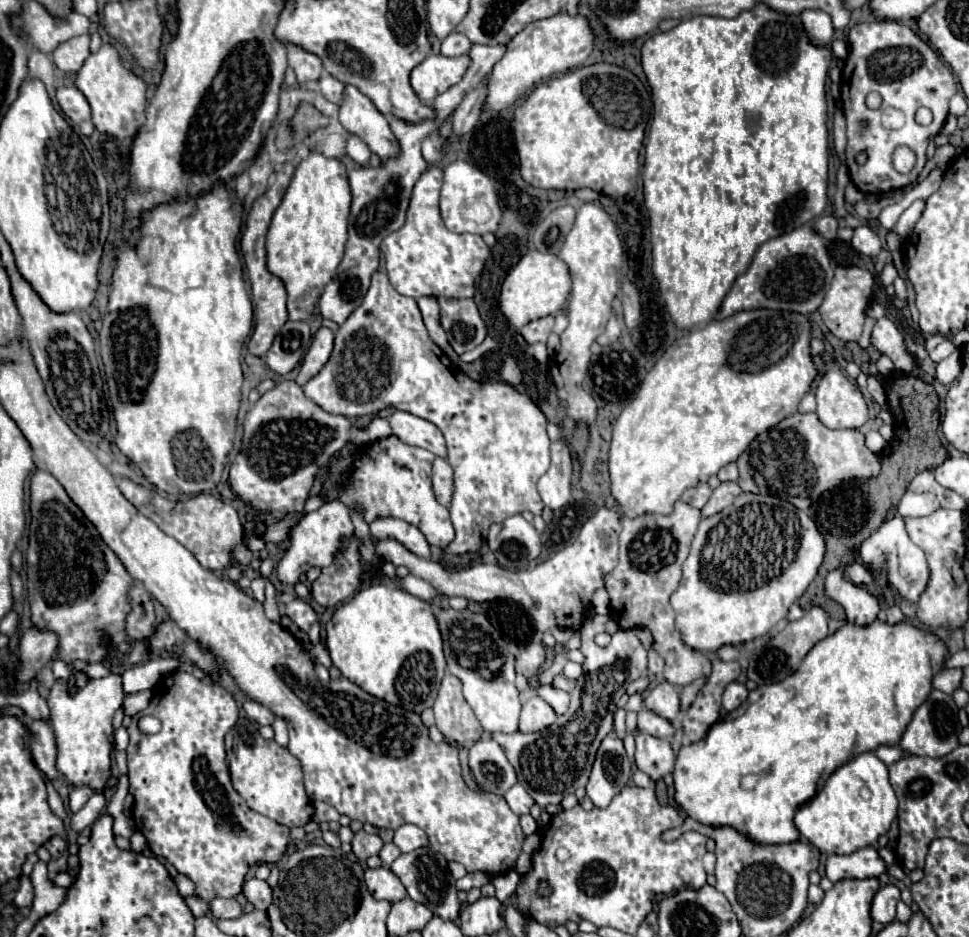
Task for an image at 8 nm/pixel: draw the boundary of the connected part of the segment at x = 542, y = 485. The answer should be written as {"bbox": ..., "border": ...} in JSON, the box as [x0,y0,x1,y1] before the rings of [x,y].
{"bbox":[539,440,571,510],"border":[[[563,440],[551,444],[551,466],[539,478],[539,494],[551,510],[563,508],[571,498],[571,454]]]}

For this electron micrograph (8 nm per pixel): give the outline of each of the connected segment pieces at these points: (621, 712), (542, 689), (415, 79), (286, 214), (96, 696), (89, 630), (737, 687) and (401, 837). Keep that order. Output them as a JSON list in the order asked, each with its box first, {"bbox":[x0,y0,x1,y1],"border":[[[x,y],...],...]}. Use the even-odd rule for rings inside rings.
[{"bbox":[614,708,626,740],"border":[[[622,708],[614,712],[614,730],[619,739],[623,740],[626,736],[626,711]]]},{"bbox":[537,684,569,714],"border":[[[545,684],[545,686],[539,686],[537,694],[557,712],[557,714],[565,714],[565,710],[569,708],[569,692],[565,690],[559,690],[551,684]]]},{"bbox":[411,54,469,104],"border":[[[431,54],[419,66],[413,68],[411,86],[425,104],[431,104],[439,94],[457,84],[467,68],[469,68],[467,54],[457,58]]]},{"bbox":[267,150,351,320],"border":[[[311,150],[295,168],[291,184],[267,232],[267,268],[279,276],[287,288],[289,320],[307,320],[325,284],[335,276],[347,242],[349,206],[351,190],[345,164]]]},{"bbox":[47,674,125,792],"border":[[[109,674],[105,678],[89,678],[83,688],[77,688],[71,678],[55,680],[51,694],[47,698],[51,710],[51,726],[57,740],[57,770],[73,786],[87,784],[93,790],[101,792],[109,778],[111,768],[111,748],[107,744],[109,734],[113,732],[111,720],[115,710],[121,708],[125,698],[121,676]]]},{"bbox":[27,470,133,664],"border":[[[37,470],[33,474],[33,480],[31,480],[31,528],[29,528],[29,550],[27,550],[27,598],[29,598],[29,604],[31,604],[31,620],[43,628],[43,630],[55,630],[59,634],[59,658],[65,660],[67,664],[71,664],[71,660],[75,658],[81,658],[81,660],[89,660],[89,662],[101,662],[103,656],[111,650],[111,648],[119,648],[119,650],[127,650],[129,648],[129,638],[125,634],[125,616],[129,614],[129,600],[127,600],[127,590],[129,586],[133,584],[133,578],[127,574],[125,566],[121,564],[121,560],[115,556],[115,552],[101,540],[99,532],[95,530],[95,526],[85,518],[85,514],[71,502],[71,498],[67,496],[67,492],[63,490],[63,486],[47,472],[43,470]],[[103,634],[111,634],[111,646],[101,646],[99,644],[99,638]]]},{"bbox":[723,682,747,710],"border":[[[731,682],[727,688],[725,688],[725,692],[723,692],[723,708],[725,710],[735,710],[737,706],[741,706],[743,702],[745,702],[745,698],[747,698],[747,688],[745,688],[745,684],[741,684],[741,682]]]},{"bbox":[393,824,429,852],"border":[[[405,824],[405,826],[397,828],[393,842],[401,852],[413,852],[413,850],[429,844],[427,834],[421,828],[417,828],[415,824]]]}]

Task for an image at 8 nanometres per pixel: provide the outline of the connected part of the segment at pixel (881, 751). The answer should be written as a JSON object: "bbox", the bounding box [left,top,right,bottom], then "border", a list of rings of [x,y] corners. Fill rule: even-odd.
{"bbox":[875,746,905,766],"border":[[[879,746],[877,750],[875,750],[875,754],[889,766],[889,764],[893,764],[893,762],[897,762],[897,758],[903,758],[905,756],[905,752],[899,748],[899,746]]]}

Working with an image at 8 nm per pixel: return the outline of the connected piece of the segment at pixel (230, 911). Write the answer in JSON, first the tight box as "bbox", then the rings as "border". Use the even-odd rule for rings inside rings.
{"bbox":[211,898,243,920],"border":[[[215,898],[211,904],[211,914],[215,918],[229,918],[229,920],[235,920],[243,914],[239,902],[235,898]]]}

